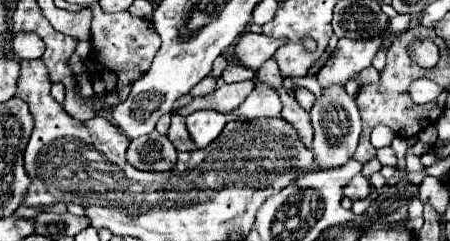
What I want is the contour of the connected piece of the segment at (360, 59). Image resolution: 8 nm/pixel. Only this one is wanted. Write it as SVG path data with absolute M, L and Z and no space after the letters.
M379 36L373 38L359 38L359 40L349 40L349 38L339 38L337 48L333 50L331 58L327 64L317 72L317 80L321 86L331 86L331 84L347 84L357 72L363 68L371 66L373 56L381 48Z

